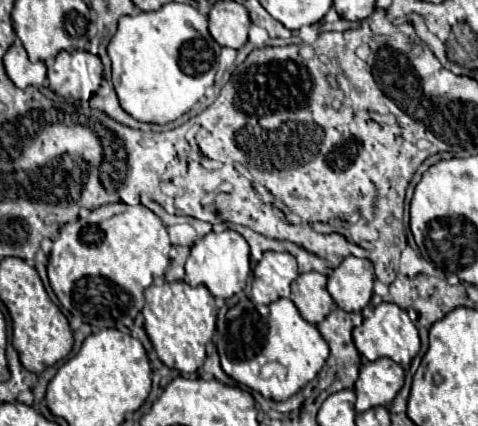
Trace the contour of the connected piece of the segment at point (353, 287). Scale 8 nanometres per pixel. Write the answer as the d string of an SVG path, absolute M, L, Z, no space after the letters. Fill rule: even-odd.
M346 257L328 277L328 293L344 311L362 311L372 297L374 267L368 259Z

